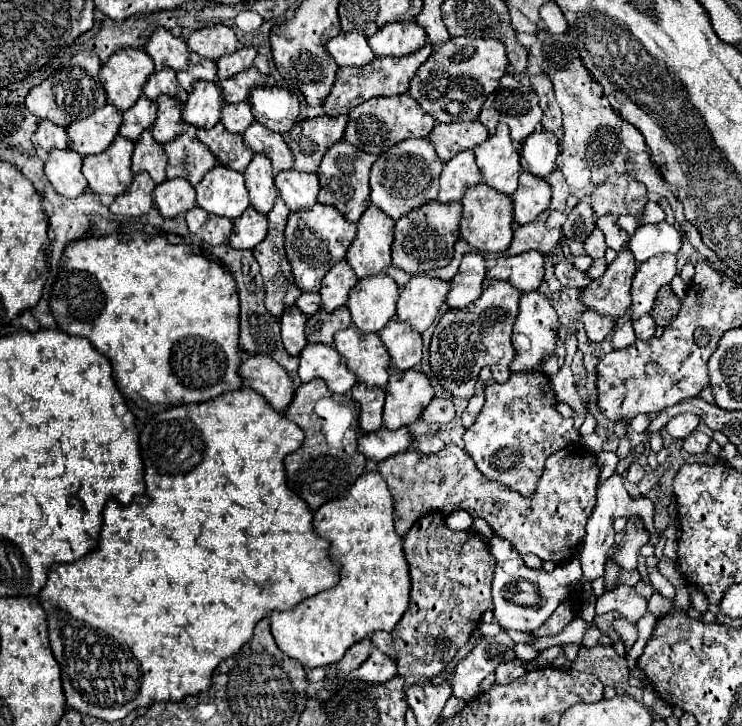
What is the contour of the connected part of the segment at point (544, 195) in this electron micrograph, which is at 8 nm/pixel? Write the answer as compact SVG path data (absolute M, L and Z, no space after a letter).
M524 171L518 179L518 189L512 195L512 205L514 205L514 221L518 225L530 223L534 217L538 217L542 211L548 209L550 185L544 179Z

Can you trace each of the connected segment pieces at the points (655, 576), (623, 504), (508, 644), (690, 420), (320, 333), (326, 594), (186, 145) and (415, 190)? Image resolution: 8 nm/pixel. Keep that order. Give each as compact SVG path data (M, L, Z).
M648 569L648 573L650 573L650 581L652 581L652 585L654 585L654 589L662 595L662 597L666 597L666 599L674 599L674 595L676 595L676 587L666 579L666 577L662 577L660 573L658 573L658 569Z
M614 473L610 475L604 483L598 485L596 489L596 507L588 519L588 525L586 525L586 537L582 541L582 549L578 553L580 557L580 563L582 563L582 571L584 571L584 577L594 581L598 577L604 575L604 567L606 567L606 559L610 555L610 547L614 543L614 535L616 531L612 529L612 523L616 517L630 517L630 515L642 515L645 525L649 526L648 531L652 535L659 536L661 530L657 529L653 524L654 516L654 504L646 497L640 497L638 499L632 499L628 495L628 491L624 489L624 479L620 473Z
M500 631L496 637L482 639L464 659L458 661L456 671L448 679L452 695L460 697L464 701L471 701L478 695L478 687L482 679L498 667L498 663L504 663L514 657L514 641Z
M682 413L682 415L676 415L674 419L668 421L666 433L672 435L674 439L684 439L684 437L688 437L696 429L698 423L700 421L696 419L694 413Z
M348 307L336 309L332 313L326 313L326 311L320 309L306 323L306 339L308 339L308 343L332 345L334 343L334 333L340 331L340 329L346 329L350 325L352 325L352 321L350 321Z
M364 473L356 479L352 489L346 497L332 499L324 503L314 513L314 533L330 543L330 559L334 559L340 565L340 581L302 601L298 607L290 611L272 611L270 613L270 627L272 635L276 639L276 645L282 649L284 655L290 659L296 659L306 669L324 667L330 663L338 663L348 647L352 647L356 641L372 635L374 631L392 631L400 617L404 615L408 607L408 595L410 595L410 575L408 575L408 563L404 559L402 551L402 539L394 531L394 513L392 513L392 495L386 487L386 481L380 473Z
M190 127L178 139L164 145L168 155L166 175L168 179L182 177L192 185L198 185L206 171L210 171L218 161L210 153L210 147L196 137L196 129Z
M406 139L382 153L370 171L370 203L398 221L408 211L436 201L438 179L444 163L428 139Z

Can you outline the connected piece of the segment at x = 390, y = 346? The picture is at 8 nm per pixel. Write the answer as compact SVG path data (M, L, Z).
M390 321L380 331L380 339L390 353L394 369L406 371L422 361L422 337L410 325Z

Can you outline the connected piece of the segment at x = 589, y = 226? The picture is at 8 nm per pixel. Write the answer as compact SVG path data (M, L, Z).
M580 199L580 203L570 211L566 223L562 225L564 239L586 241L594 231L594 211L590 207L590 199Z

